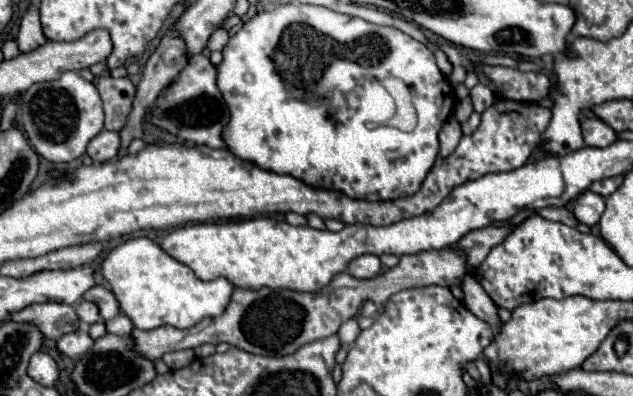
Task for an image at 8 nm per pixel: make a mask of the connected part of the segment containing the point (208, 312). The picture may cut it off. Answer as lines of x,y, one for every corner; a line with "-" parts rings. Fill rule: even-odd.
129,238
125,244
113,248
101,264
101,272
111,284
123,314
141,330
153,330
163,324
191,328
203,318
221,316
235,290
223,276
209,282
199,280
189,266
165,254
149,238

